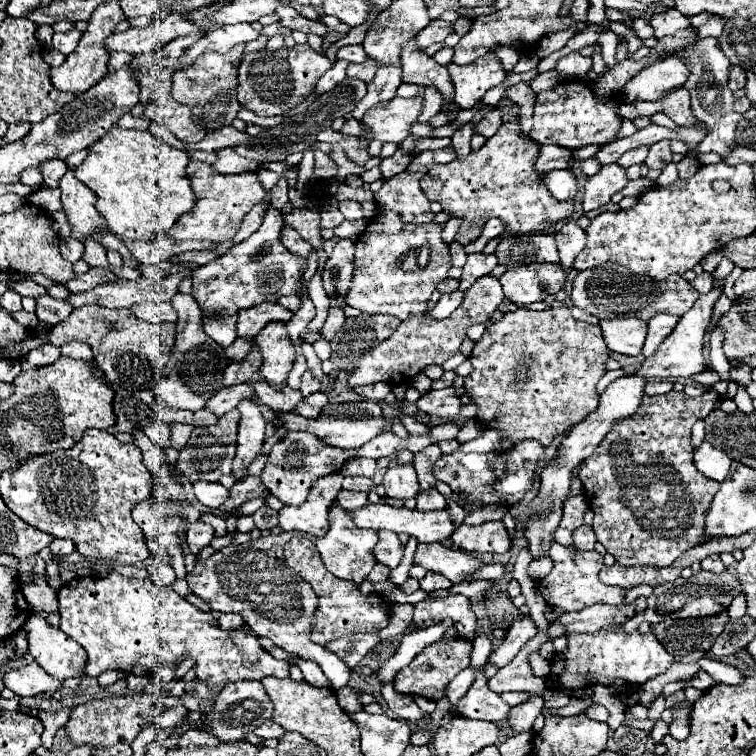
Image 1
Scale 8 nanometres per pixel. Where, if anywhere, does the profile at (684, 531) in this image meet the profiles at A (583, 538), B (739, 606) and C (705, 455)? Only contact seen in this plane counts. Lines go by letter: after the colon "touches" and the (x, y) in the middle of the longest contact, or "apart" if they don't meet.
A: touches (594, 533)
B: apart
C: touches (699, 470)

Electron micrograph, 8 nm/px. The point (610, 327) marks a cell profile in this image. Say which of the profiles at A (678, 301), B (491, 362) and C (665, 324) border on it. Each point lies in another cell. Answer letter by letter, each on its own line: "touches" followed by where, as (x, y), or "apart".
A: touches (625, 317)
B: touches (603, 337)
C: touches (645, 337)

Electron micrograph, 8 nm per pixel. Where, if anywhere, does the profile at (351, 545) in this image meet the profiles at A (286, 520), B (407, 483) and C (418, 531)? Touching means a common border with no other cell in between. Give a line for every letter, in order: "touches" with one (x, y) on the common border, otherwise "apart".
A: touches (328, 523)
B: apart
C: touches (358, 526)

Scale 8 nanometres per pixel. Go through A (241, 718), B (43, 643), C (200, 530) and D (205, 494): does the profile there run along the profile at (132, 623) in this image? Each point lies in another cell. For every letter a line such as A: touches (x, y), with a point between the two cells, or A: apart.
A: touches (240, 680)
B: touches (79, 644)
C: apart
D: apart

